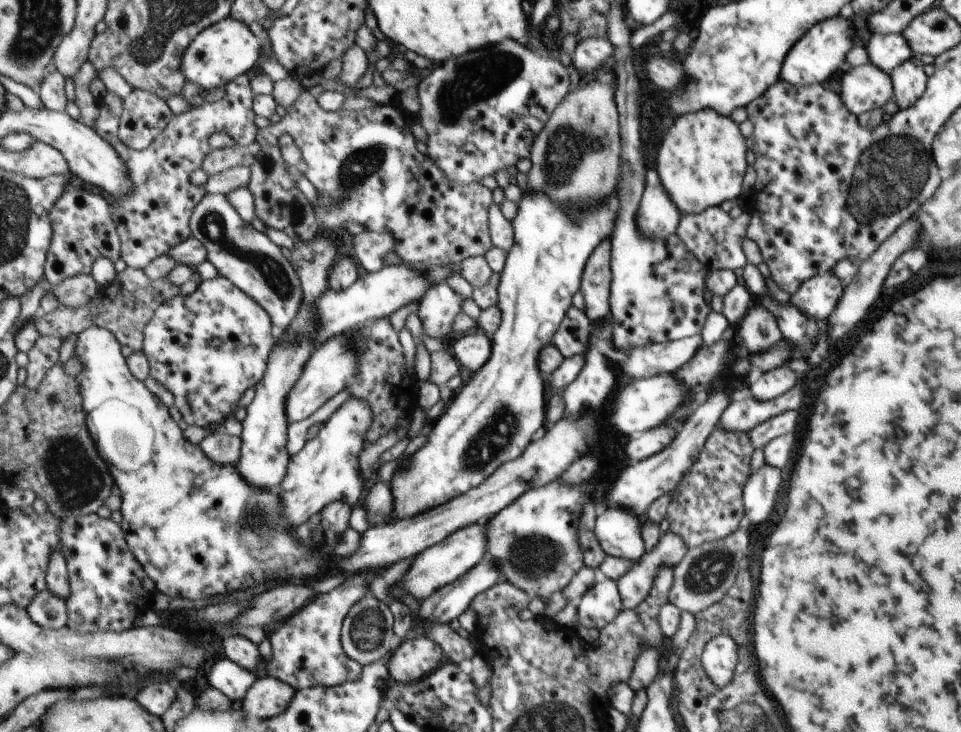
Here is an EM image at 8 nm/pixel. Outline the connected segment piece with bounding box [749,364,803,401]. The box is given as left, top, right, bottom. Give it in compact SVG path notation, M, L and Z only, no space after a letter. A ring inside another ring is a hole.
M784 364L765 373L749 384L750 392L754 398L769 401L788 392L798 382L802 382L801 374L792 371Z

